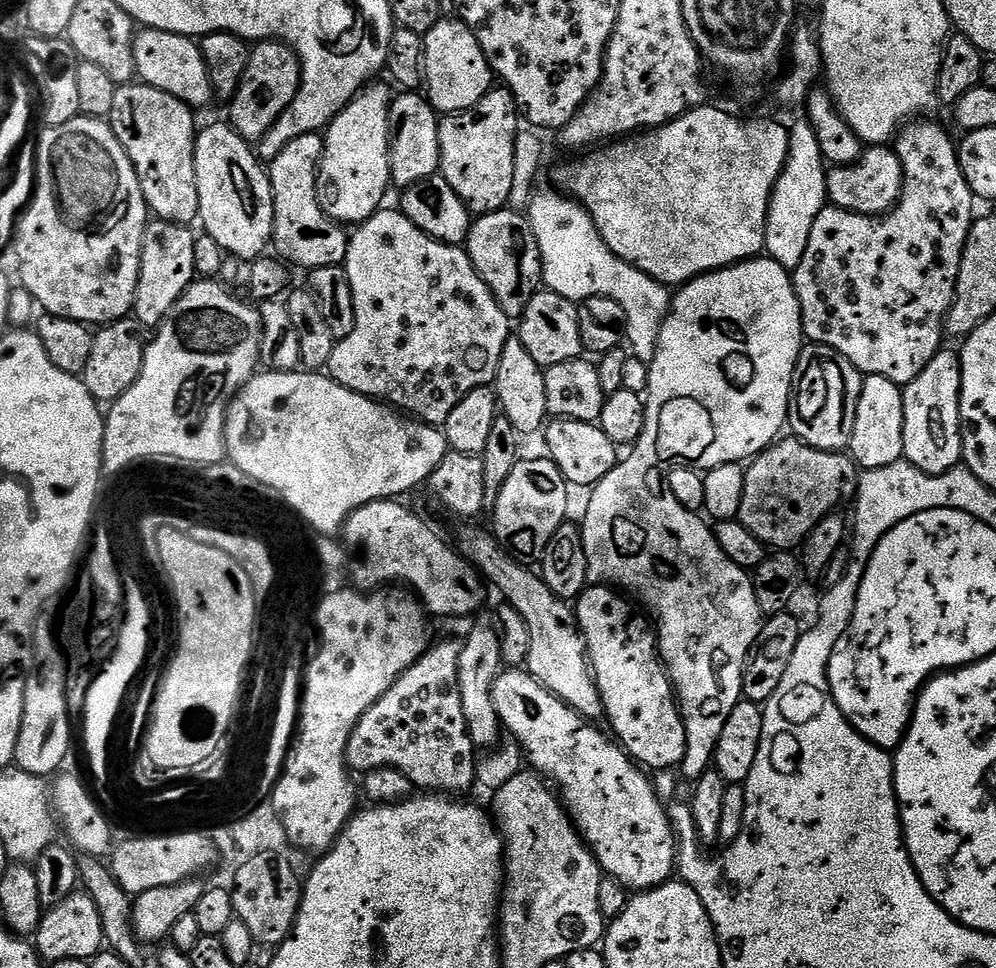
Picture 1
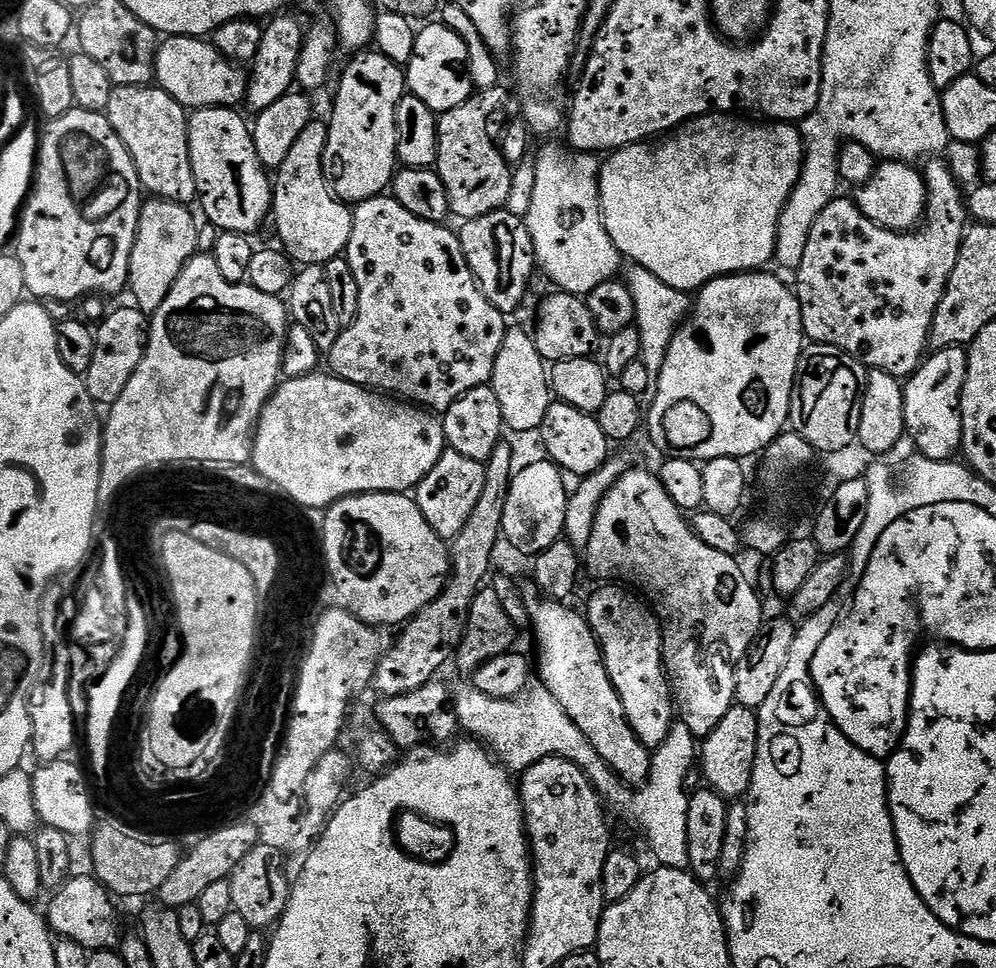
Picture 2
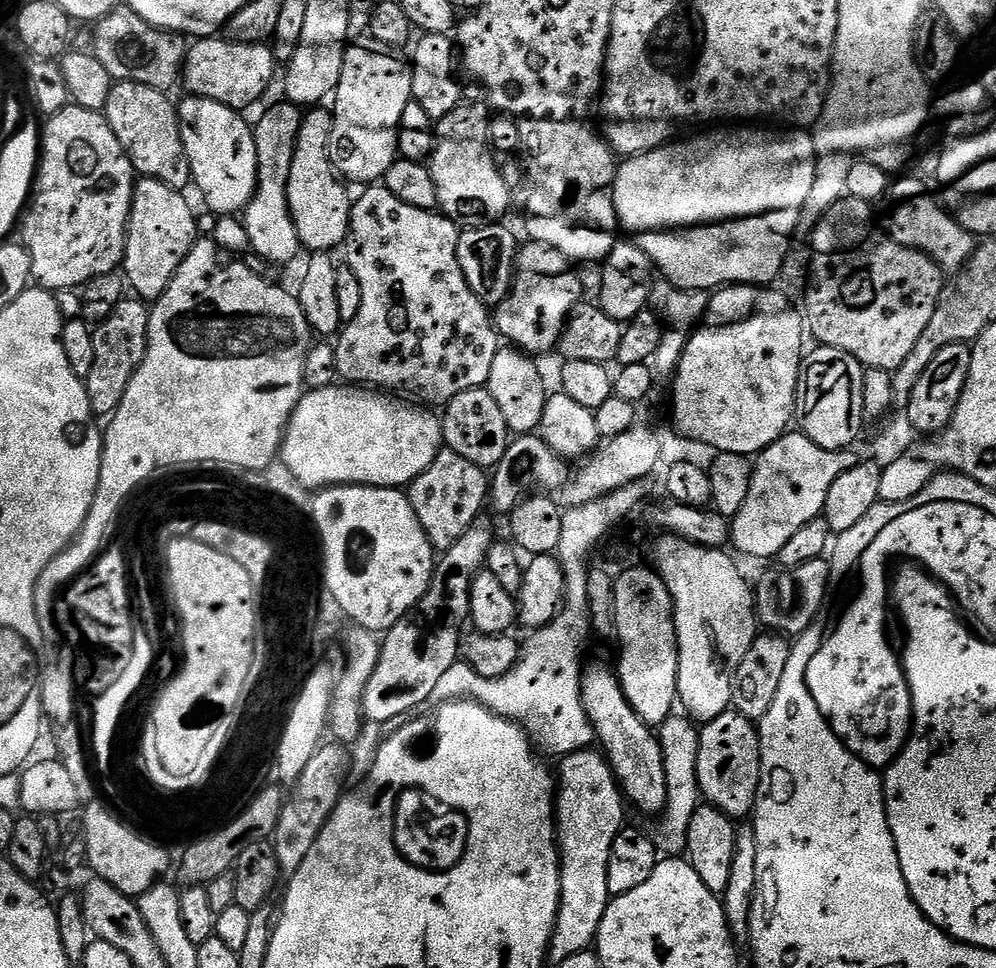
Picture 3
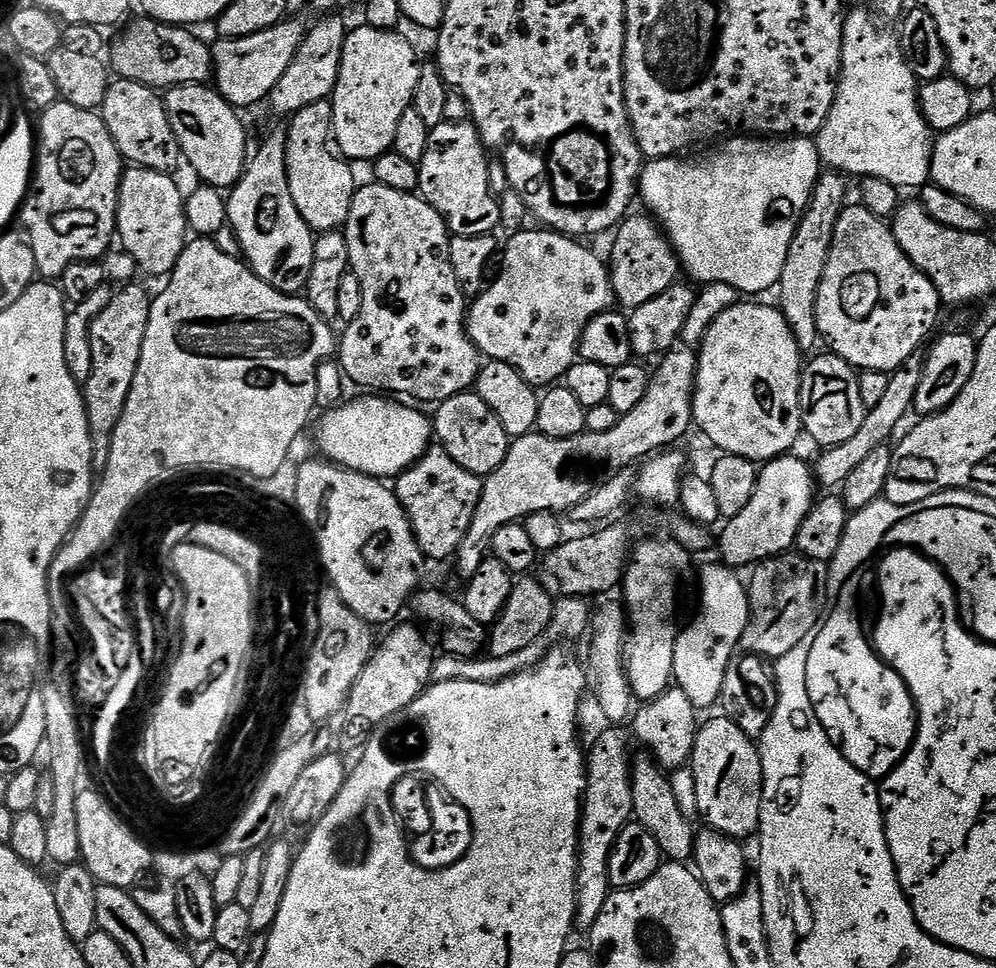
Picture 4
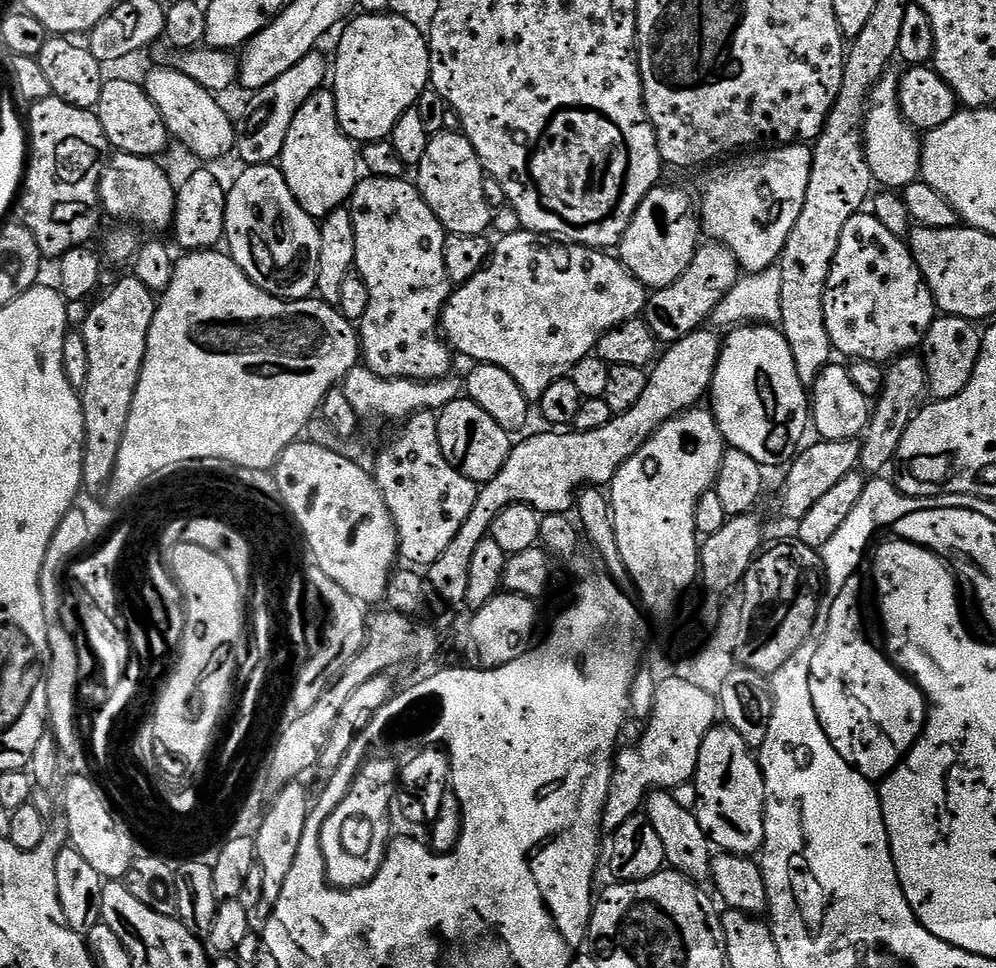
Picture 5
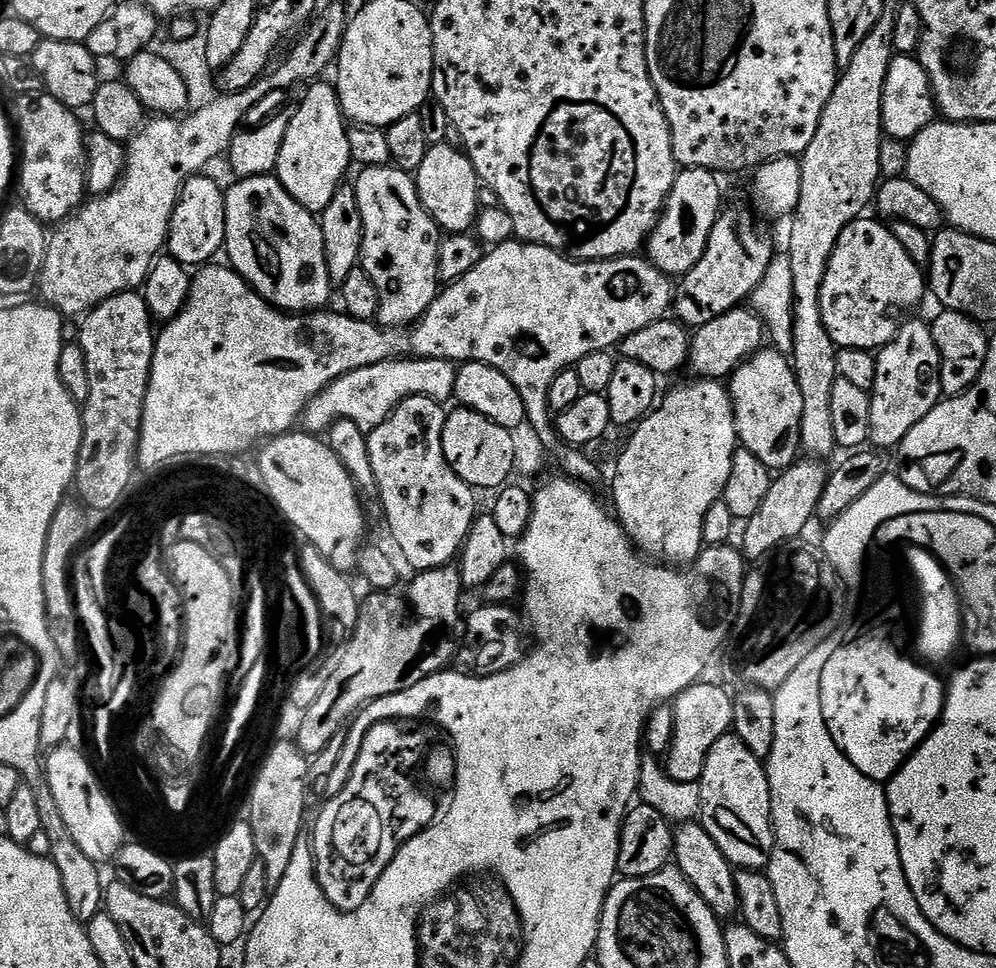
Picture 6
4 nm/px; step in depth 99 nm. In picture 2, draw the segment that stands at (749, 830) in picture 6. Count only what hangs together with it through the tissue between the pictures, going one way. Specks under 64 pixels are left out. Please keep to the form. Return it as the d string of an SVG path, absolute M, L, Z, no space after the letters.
M732 707L714 726L714 730L702 740L702 764L704 760L704 776L707 787L725 798L744 798L748 795L748 787L753 784L756 770L756 751L758 750L757 713L750 708Z

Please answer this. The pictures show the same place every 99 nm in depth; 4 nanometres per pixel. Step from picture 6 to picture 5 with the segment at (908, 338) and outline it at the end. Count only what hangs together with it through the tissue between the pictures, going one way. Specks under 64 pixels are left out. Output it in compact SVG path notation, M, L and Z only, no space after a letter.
M905 354L891 361L890 367L884 373L884 388L871 409L868 427L862 433L859 471L880 474L887 464L889 467L895 461L902 434L906 434L906 426L910 426L913 416L929 396L928 371L924 369L924 361L919 355Z

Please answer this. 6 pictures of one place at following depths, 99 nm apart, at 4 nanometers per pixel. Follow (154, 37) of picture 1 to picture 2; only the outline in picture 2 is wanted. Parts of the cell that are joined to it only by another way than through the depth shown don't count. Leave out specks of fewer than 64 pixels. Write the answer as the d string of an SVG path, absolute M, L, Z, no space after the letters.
M168 36L156 49L155 83L186 110L236 108L248 94L248 72L225 58L207 39L198 36Z

